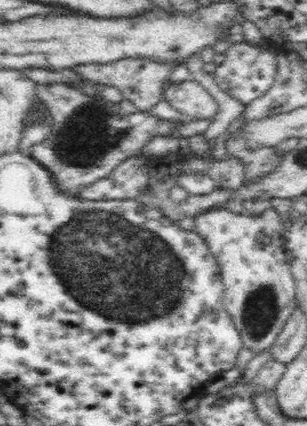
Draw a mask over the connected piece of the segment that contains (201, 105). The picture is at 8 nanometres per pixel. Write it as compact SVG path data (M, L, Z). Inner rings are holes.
M192 79L180 83L169 83L165 80L161 94L173 109L181 112L188 120L213 119L219 112L213 96Z

